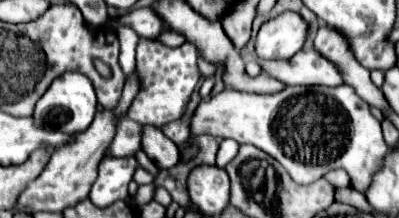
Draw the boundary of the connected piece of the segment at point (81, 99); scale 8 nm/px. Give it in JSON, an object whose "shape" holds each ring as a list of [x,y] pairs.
{"shape":[[[62,74],[60,78],[56,78],[56,82],[52,82],[52,86],[46,90],[44,98],[40,98],[40,102],[36,104],[34,110],[34,118],[36,124],[50,130],[64,130],[68,134],[78,134],[84,132],[96,114],[96,94],[92,88],[92,82],[88,78],[84,78],[84,74]]]}

